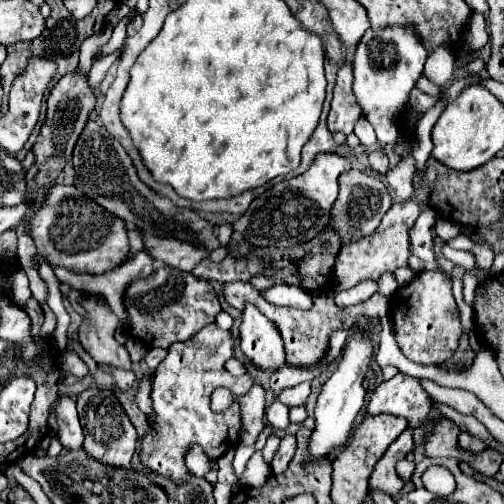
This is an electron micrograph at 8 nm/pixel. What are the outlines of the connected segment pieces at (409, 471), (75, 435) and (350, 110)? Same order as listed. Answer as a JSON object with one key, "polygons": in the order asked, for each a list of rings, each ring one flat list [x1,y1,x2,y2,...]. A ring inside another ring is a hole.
{"polygons":[[[401,460,401,462,397,462,396,471,401,478,403,478,403,482,405,484,409,484,411,482,411,476,413,476,413,468,415,468,415,464,413,462,409,462,409,460]],[[63,394,55,406,57,414,57,436,67,450,83,448,83,428,75,410,75,400,69,394]],[[343,64,339,74,337,74,331,112,327,118,327,126,331,132,341,130,343,134,351,134,355,122,363,116,363,110,357,104,357,98,351,90,351,84,353,84,353,66]]]}

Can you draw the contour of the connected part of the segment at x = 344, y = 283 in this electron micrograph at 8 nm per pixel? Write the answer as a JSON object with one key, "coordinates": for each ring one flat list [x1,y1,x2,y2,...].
{"coordinates":[[415,198,403,202,403,204,393,204,381,226,369,236,363,238,361,242,351,242,341,248,337,260,335,260,335,290,347,290,357,286,363,280,379,280,381,274,393,272,399,266,407,266,409,260,409,230,413,228,415,220,421,214,421,206]]}

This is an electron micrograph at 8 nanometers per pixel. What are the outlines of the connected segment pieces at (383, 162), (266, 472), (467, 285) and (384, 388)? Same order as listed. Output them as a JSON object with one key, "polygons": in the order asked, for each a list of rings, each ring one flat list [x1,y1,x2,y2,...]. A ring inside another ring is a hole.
{"polygons":[[[377,150,377,152,371,152,369,154,369,166,377,172,377,174,385,174,389,170,389,158,383,150]],[[256,451,247,463,246,470,241,475,239,483,259,488,265,484,271,475,271,468,265,462,262,452]],[[467,272,463,277,463,297,464,301,473,309,473,318,475,317,474,296,476,287,477,279,475,272]],[[397,374,391,380,381,382,375,392,371,394,371,400,367,404,369,414,397,414,405,416,409,426,419,426,431,410,431,398,421,388,417,378]]]}

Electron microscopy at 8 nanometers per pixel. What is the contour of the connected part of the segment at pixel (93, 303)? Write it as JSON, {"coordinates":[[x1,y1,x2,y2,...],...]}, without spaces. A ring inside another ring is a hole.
{"coordinates":[[97,296,81,298,87,316,79,328,79,340,85,352,101,366,111,366,119,370,131,370,131,358,123,344,119,344,113,336,119,326,117,316,111,312,109,304,97,300]]}

